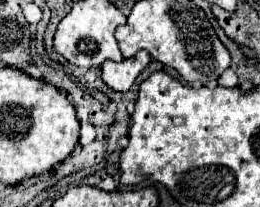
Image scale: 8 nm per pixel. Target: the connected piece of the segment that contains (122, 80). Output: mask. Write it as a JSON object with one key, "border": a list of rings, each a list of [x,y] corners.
{"border":[[[140,50],[134,58],[126,58],[122,62],[106,60],[102,64],[102,80],[118,92],[128,92],[138,78],[138,74],[148,66],[150,54],[146,50]]]}

